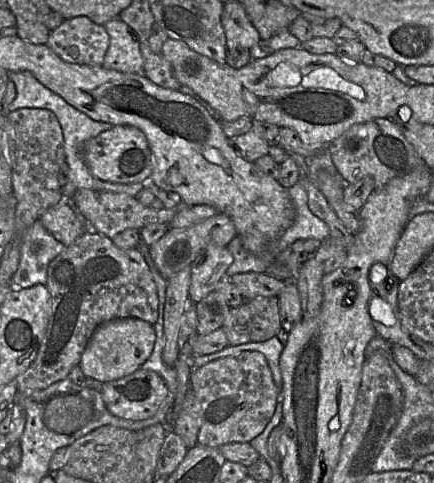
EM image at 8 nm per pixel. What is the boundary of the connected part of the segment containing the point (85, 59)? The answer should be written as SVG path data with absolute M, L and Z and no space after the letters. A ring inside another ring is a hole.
M86 16L65 19L51 31L47 46L67 63L102 66L109 47L109 35L104 25L94 23Z

